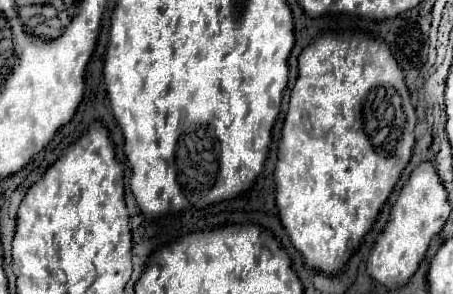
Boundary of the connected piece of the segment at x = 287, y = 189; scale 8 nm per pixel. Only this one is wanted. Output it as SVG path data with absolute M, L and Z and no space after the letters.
M325 34L315 38L301 52L299 78L291 92L289 112L279 142L275 202L281 224L307 266L327 276L337 276L343 270L411 160L415 124L417 116L405 86L403 70L381 40L365 34Z

